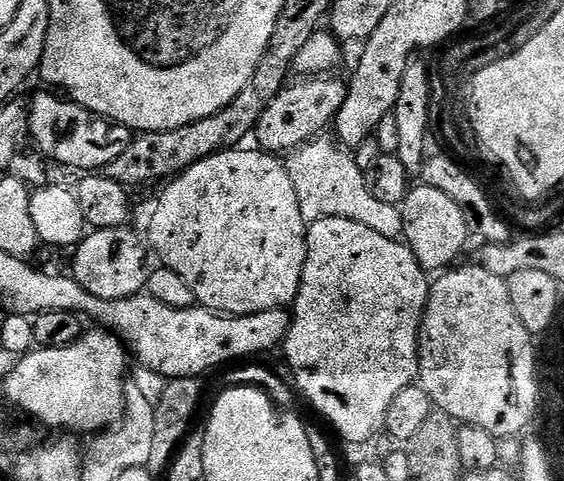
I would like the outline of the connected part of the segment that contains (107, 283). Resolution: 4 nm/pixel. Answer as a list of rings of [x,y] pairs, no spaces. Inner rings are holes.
[[[125,226],[89,231],[71,253],[72,279],[79,282],[87,292],[94,294],[94,298],[125,300],[131,296],[139,296],[147,289],[150,252],[142,236],[140,241],[139,234],[130,229],[131,227]]]

